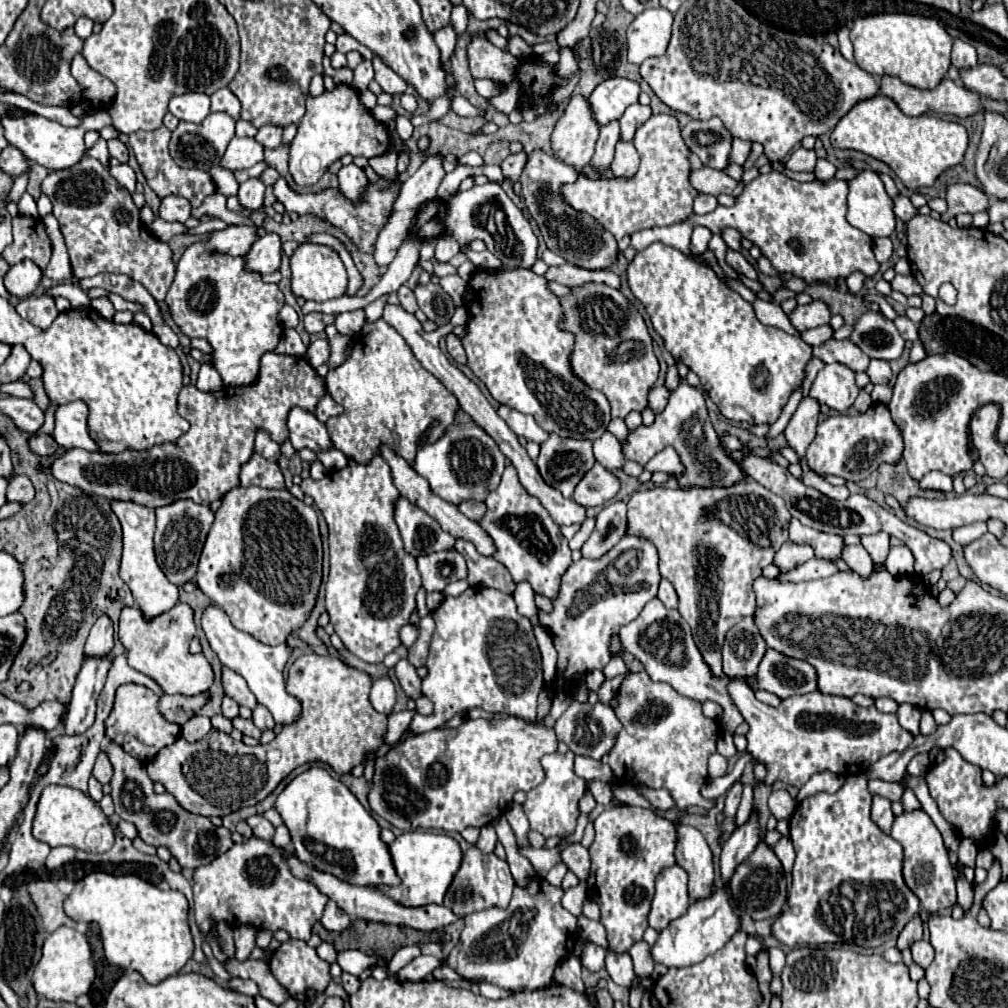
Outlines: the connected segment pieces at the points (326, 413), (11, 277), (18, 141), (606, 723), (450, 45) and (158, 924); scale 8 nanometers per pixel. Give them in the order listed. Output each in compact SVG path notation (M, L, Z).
M325 391L325 395L319 399L319 403L315 407L315 417L317 419L329 419L329 417L339 415L341 411L343 411L343 407L333 401L333 397L329 395L329 391Z
M27 259L27 261L21 261L13 267L9 267L7 275L3 277L3 283L13 297L23 299L37 289L41 277L43 277L41 269L33 261Z
M23 111L23 115L3 113L1 125L5 129L5 139L11 145L21 149L31 163L43 165L47 169L65 169L65 167L71 167L77 161L81 161L81 157L85 155L83 135L85 135L87 129L83 125L79 125L79 127L63 127L61 123L45 119L41 115L35 115L31 111Z
M573 701L555 723L555 735L559 741L563 741L575 755L587 755L593 759L601 759L605 753L609 753L619 731L621 731L621 721L617 719L615 711L603 703L589 705Z
M447 23L445 27L437 29L437 31L433 33L433 37L435 37L437 47L441 49L441 61L449 61L449 57L453 55L455 37L457 37L457 33L455 33L455 29L453 29L453 23Z
M101 871L87 875L75 883L73 893L65 901L65 913L75 921L99 923L107 961L139 971L151 985L177 975L193 955L185 895L173 889L163 891L135 875L109 875Z

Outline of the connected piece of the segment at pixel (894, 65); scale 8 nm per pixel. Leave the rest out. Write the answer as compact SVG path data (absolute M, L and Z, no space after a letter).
M881 13L858 17L851 29L851 43L857 65L875 75L893 75L903 83L933 89L937 87L951 67L953 37L936 18L905 13Z

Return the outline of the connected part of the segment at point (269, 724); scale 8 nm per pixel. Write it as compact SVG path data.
M257 705L257 707L253 709L253 723L255 723L261 731L273 729L273 727L275 727L273 715L269 715L269 709L263 707L263 705Z

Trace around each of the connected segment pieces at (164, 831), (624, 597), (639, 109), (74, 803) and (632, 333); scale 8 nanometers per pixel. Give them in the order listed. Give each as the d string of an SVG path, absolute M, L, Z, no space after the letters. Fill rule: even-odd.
M109 743L105 747L105 753L109 755L109 761L113 765L111 797L115 801L115 813L123 821L133 823L139 831L139 837L145 843L149 843L153 847L161 847L161 845L167 847L171 851L171 855L179 861L179 865L187 867L187 869L203 867L233 847L229 829L215 827L207 817L185 811L177 803L177 799L173 799L173 795L169 795L169 793L157 795L153 791L153 781L149 779L145 765L141 761L137 761L129 753L121 751L121 747L117 747L115 743Z
M633 535L623 537L601 559L585 559L585 557L581 557L579 561L573 561L569 565L569 569L565 571L563 579L561 579L557 597L551 601L553 611L547 613L543 609L537 609L539 621L549 631L549 635L553 639L553 645L555 645L555 649L559 653L557 673L555 673L551 683L545 683L545 687L553 687L555 693L559 693L559 691L573 693L575 687L579 685L575 675L589 673L593 669L603 669L613 657L611 651L609 651L611 637L619 635L619 629L623 625L627 625L627 623L631 623L633 619L639 617L641 609L657 595L659 579L661 579L661 575L657 571L657 549L653 547L653 543L649 543L645 539L637 539Z
M633 103L627 107L627 111L623 113L623 117L619 119L621 123L621 139L631 141L635 135L635 129L645 123L651 117L651 107L649 105L641 105L641 103Z
M47 785L37 803L37 813L33 819L33 837L47 843L49 847L69 845L87 853L103 853L113 847L113 829L105 817L105 813L99 809L99 805L87 797L85 793L65 787L65 785Z
M603 283L573 287L571 295L561 297L561 305L565 311L561 327L575 335L573 373L589 387L605 393L613 417L627 417L631 411L643 411L647 407L647 393L659 377L659 361L639 311L627 303L621 291Z

